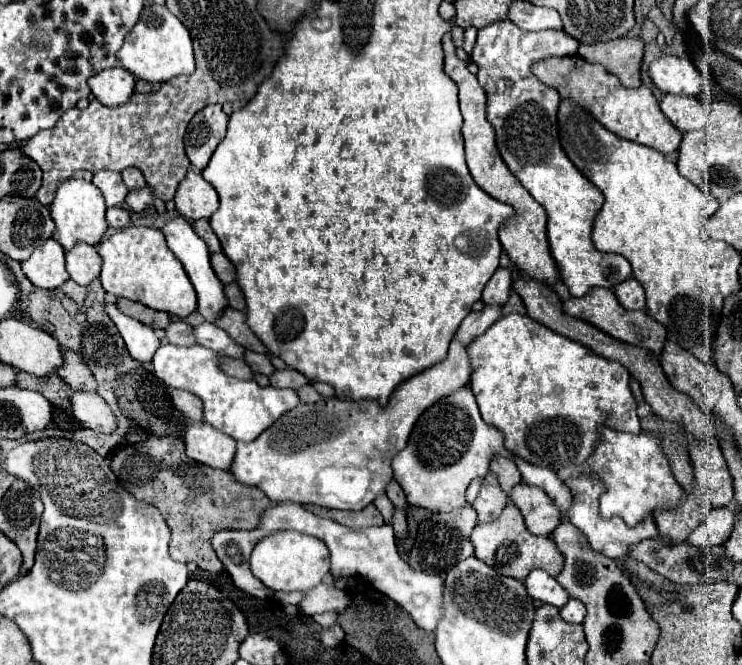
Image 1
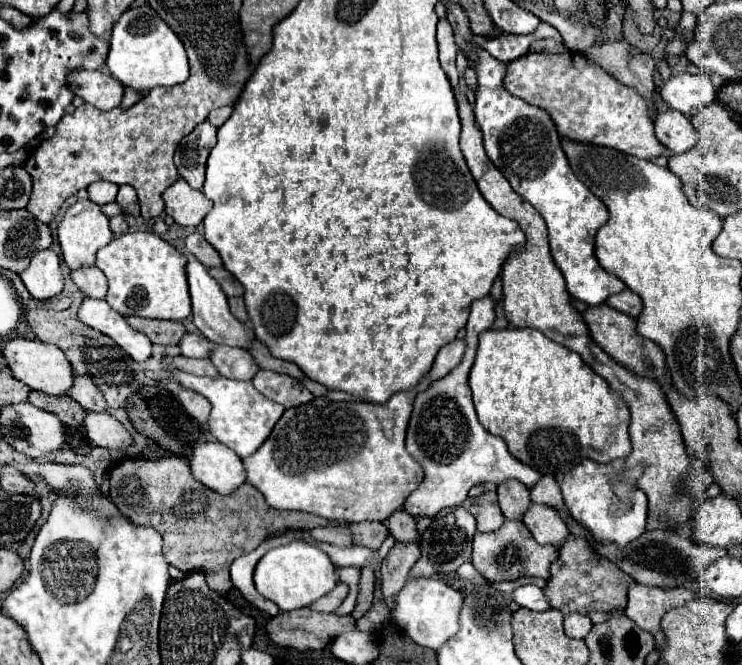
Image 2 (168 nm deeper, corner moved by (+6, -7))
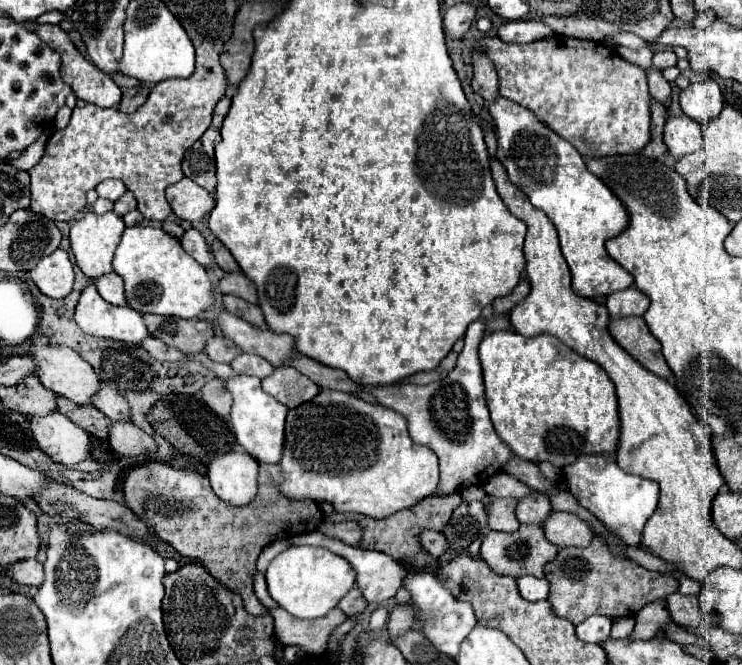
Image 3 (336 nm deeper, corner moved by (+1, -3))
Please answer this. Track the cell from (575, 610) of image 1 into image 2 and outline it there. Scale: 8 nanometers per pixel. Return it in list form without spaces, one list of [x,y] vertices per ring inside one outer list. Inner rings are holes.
[[[568,613],[564,617],[564,631],[568,637],[576,637],[576,639],[584,639],[586,633],[592,629],[592,621],[586,615],[580,613]]]

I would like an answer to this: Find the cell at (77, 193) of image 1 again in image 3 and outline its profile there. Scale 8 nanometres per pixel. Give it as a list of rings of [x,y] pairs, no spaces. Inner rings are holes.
[[[113,211],[105,213],[105,215],[95,215],[95,213],[87,213],[83,219],[75,221],[75,225],[71,227],[71,249],[73,255],[77,259],[79,269],[93,281],[97,281],[99,277],[107,275],[113,271],[113,253],[121,241],[121,235],[125,231],[125,223],[121,217],[117,217]]]

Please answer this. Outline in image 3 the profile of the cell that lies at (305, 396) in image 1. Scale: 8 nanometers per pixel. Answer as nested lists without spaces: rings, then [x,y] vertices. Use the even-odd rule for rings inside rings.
[[[283,367],[283,369],[275,369],[273,375],[263,379],[263,391],[273,395],[289,409],[295,409],[301,403],[311,401],[319,393],[319,387],[297,369]]]

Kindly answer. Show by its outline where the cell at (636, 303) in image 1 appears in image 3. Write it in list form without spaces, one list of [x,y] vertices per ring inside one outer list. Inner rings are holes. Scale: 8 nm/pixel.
[[[627,287],[623,291],[615,291],[607,295],[607,309],[611,319],[621,319],[621,317],[643,317],[645,311],[649,309],[649,299],[637,289],[637,287]]]

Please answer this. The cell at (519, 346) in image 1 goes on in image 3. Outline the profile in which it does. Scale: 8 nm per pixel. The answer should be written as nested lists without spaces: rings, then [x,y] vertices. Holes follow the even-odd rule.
[[[515,331],[487,335],[481,341],[479,357],[491,421],[517,457],[565,467],[579,455],[615,453],[619,439],[615,385],[599,365],[583,359],[551,335],[523,337]],[[561,429],[567,431],[565,437],[561,437]]]

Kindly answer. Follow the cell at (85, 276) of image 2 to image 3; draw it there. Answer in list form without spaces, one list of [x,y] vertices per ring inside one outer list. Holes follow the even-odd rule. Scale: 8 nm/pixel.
[[[117,273],[103,275],[95,285],[97,285],[97,289],[99,289],[99,295],[101,295],[107,303],[111,303],[111,305],[127,305],[125,289],[123,289],[123,279],[121,279]]]

